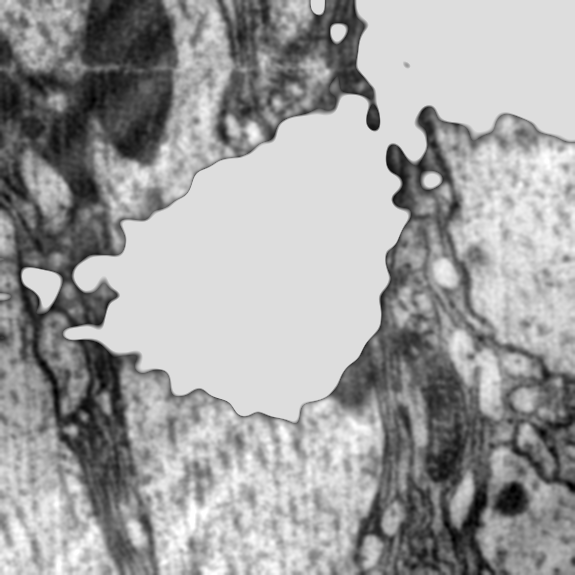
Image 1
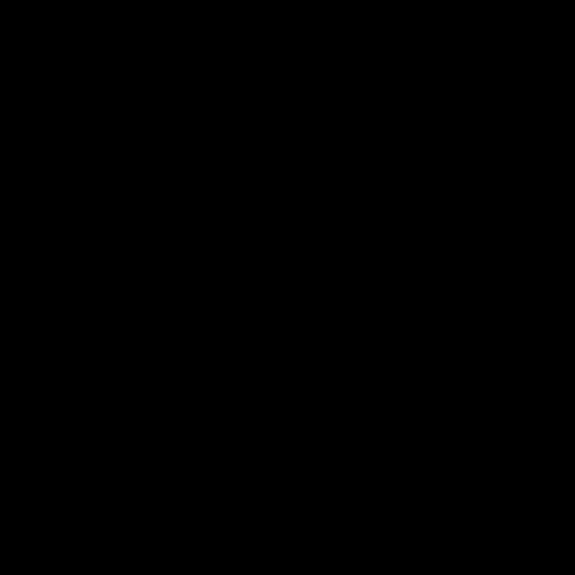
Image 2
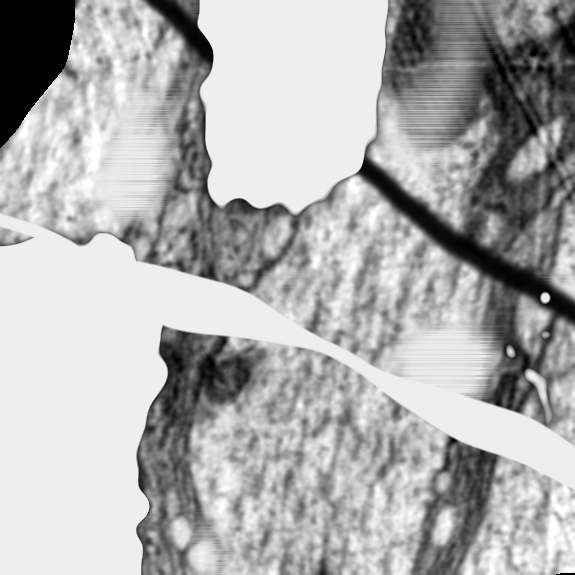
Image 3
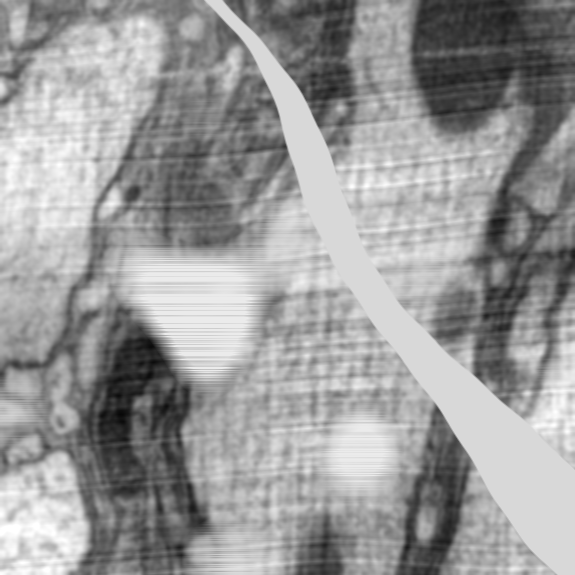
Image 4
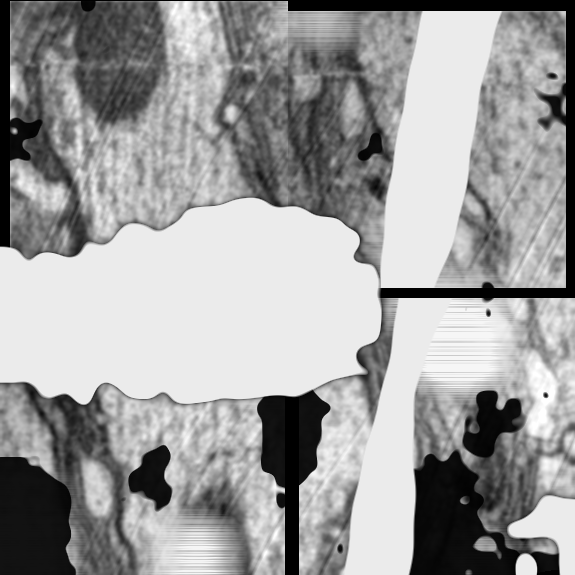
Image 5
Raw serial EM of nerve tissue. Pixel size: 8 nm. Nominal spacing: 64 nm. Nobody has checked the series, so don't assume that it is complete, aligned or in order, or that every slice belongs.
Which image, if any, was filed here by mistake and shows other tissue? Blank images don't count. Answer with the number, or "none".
none

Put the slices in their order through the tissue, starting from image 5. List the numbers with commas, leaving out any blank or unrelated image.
5, 4, 3, 1

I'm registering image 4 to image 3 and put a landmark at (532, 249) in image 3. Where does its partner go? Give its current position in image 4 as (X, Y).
(553, 252)

